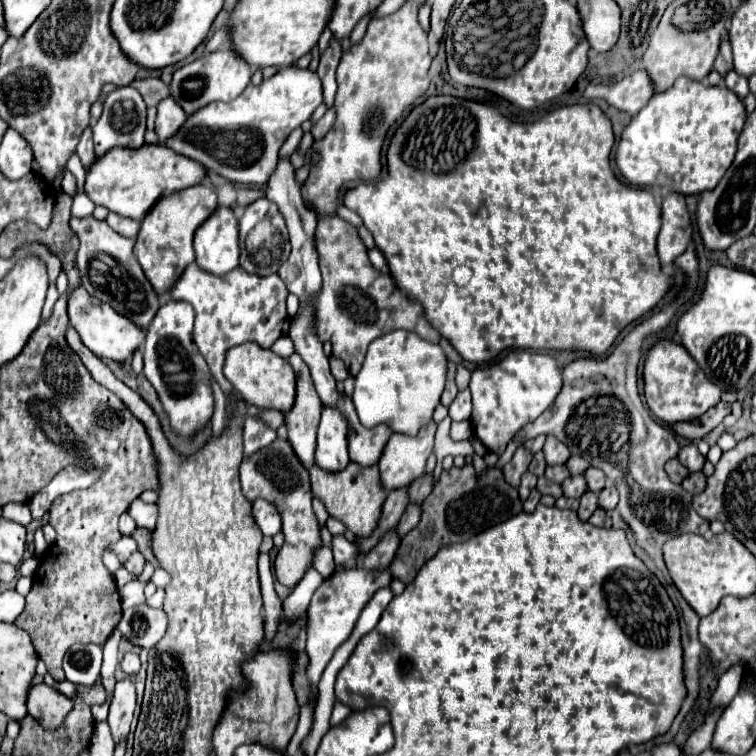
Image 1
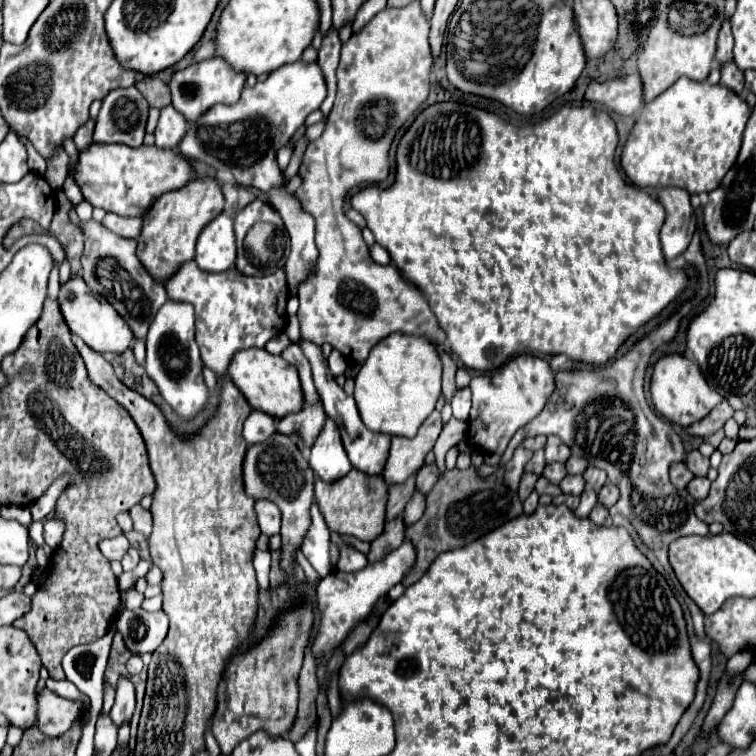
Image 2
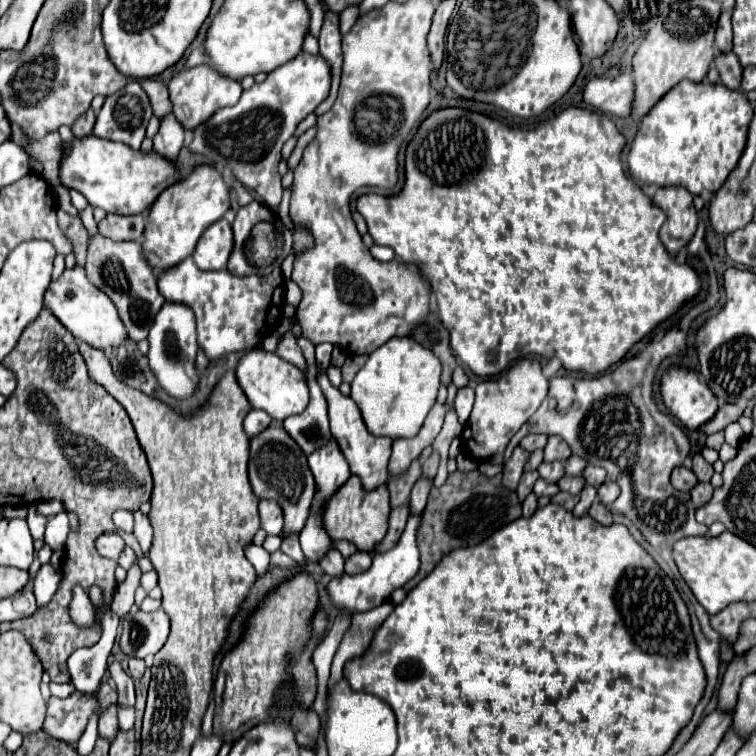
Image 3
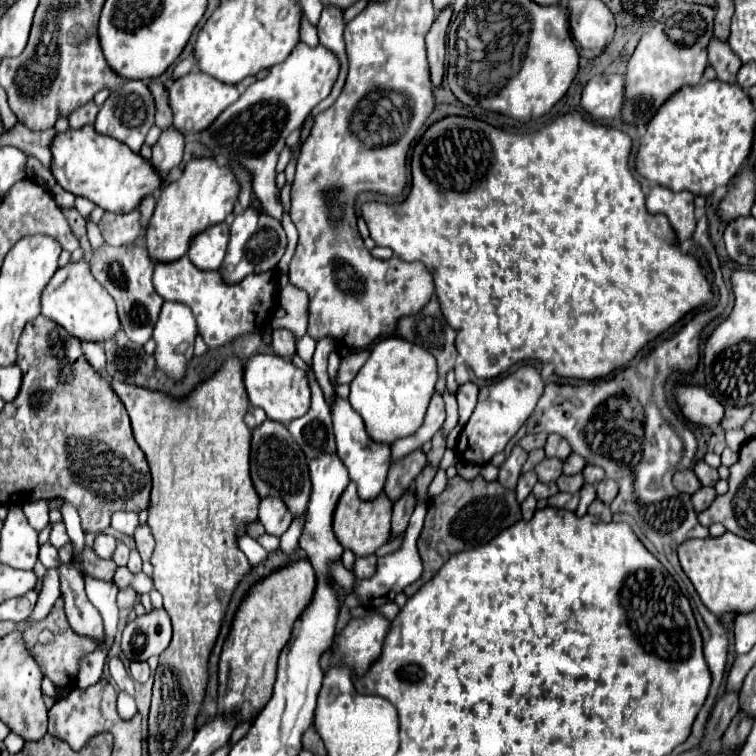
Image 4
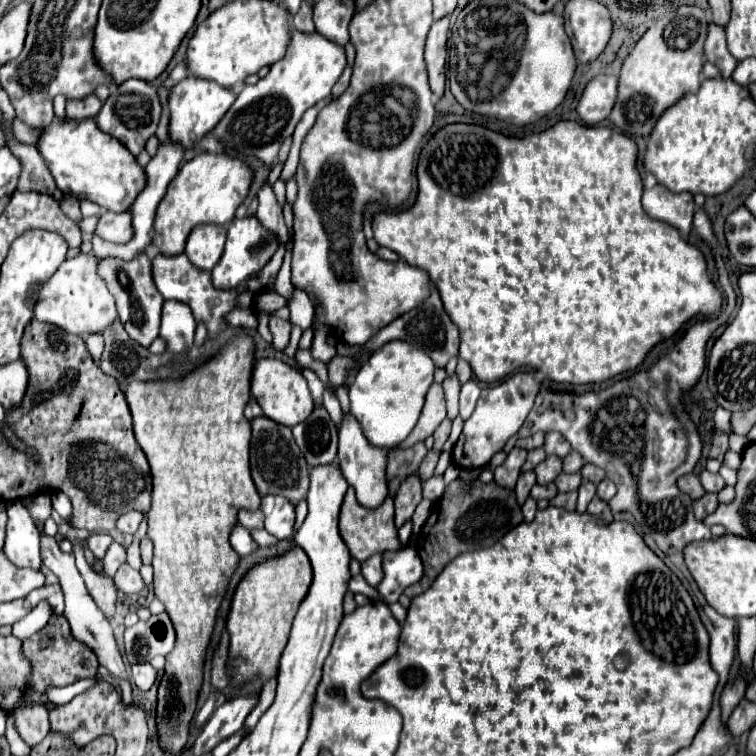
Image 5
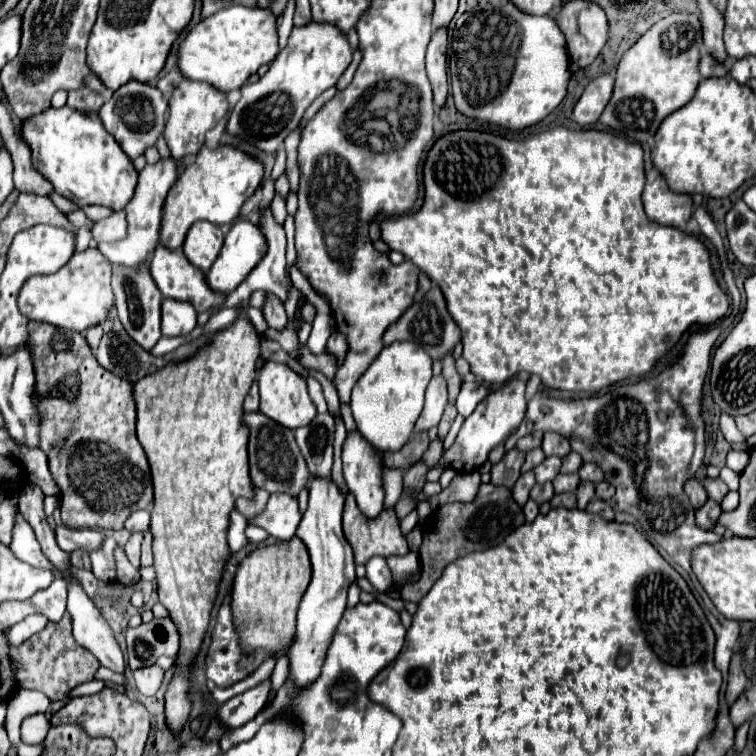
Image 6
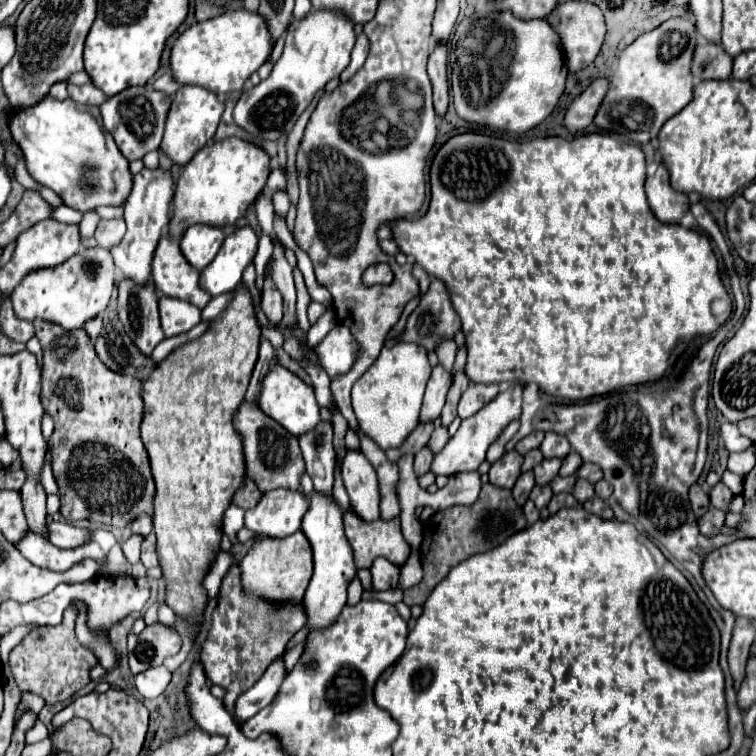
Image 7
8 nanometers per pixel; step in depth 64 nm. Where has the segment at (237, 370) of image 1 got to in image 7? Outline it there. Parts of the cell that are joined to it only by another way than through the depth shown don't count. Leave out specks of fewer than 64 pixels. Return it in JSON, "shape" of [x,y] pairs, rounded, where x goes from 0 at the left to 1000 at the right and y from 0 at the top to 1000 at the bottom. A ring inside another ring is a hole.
{"shape":[[[360,481],[357,492],[349,497],[341,537],[347,545],[352,545],[357,553],[373,561],[389,577],[394,577],[397,571],[407,571],[407,566],[415,566],[423,558],[423,548],[421,548],[423,537],[418,532],[415,513],[407,511],[402,503],[397,503],[392,495],[386,495],[381,487],[370,481]]]}

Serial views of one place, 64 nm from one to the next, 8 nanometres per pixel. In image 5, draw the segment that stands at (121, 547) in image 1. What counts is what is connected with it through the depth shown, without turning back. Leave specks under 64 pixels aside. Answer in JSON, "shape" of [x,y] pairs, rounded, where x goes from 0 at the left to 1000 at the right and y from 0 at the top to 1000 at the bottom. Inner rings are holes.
{"shape":[[[122,706],[122,709],[116,712],[116,722],[119,722],[119,728],[124,730],[127,738],[138,738],[138,733],[140,733],[140,728],[143,728],[143,722],[146,722],[148,717],[151,717],[151,714],[148,714],[146,706]]]}

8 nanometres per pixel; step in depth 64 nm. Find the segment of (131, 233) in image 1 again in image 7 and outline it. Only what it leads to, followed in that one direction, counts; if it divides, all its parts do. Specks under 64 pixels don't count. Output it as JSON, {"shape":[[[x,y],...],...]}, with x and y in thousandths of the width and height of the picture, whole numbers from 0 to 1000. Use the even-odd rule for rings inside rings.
{"shape":[[[156,288],[156,291],[132,291],[124,315],[127,315],[130,325],[146,328],[146,325],[151,325],[151,323],[156,323],[161,317],[164,307],[167,307],[164,288]]]}

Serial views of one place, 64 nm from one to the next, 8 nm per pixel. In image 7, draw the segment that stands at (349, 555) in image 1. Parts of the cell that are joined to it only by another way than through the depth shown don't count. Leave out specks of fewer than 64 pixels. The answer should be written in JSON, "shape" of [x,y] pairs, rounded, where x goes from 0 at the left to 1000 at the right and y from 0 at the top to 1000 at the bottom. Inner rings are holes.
{"shape":[[[497,738],[489,749],[489,759],[492,759],[495,780],[516,780],[516,778],[526,775],[529,751],[521,749],[519,743],[513,743],[511,738]]]}

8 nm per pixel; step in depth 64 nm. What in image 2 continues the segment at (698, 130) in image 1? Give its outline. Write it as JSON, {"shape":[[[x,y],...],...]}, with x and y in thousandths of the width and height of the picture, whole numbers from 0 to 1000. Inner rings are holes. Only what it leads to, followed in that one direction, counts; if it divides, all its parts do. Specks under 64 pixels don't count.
{"shape":[[[897,103],[889,116],[852,138],[852,146],[847,151],[847,159],[839,164],[836,177],[831,180],[823,204],[820,204],[820,220],[831,238],[841,246],[894,246],[907,251],[910,257],[926,257],[926,254],[942,254],[958,235],[958,230],[971,217],[981,172],[987,167],[987,159],[992,153],[989,138],[966,116],[958,116],[955,111],[939,114],[934,108],[918,108],[910,103]]]}

